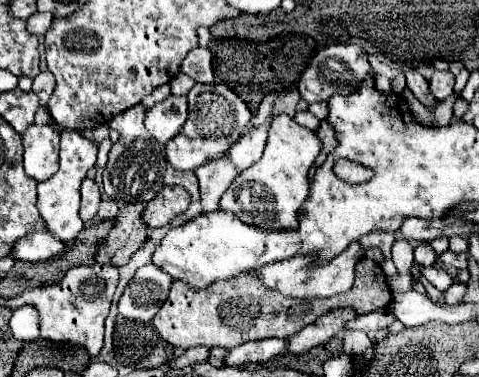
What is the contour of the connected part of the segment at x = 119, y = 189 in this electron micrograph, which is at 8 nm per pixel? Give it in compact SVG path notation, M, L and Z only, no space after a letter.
M136 105L128 111L116 115L116 119L110 121L110 127L120 133L120 141L112 145L108 163L104 169L104 193L110 199L122 201L122 203L148 203L156 197L156 193L164 187L162 179L166 173L166 159L164 159L164 147L156 143L154 139L148 139L148 131L144 131L144 107Z

